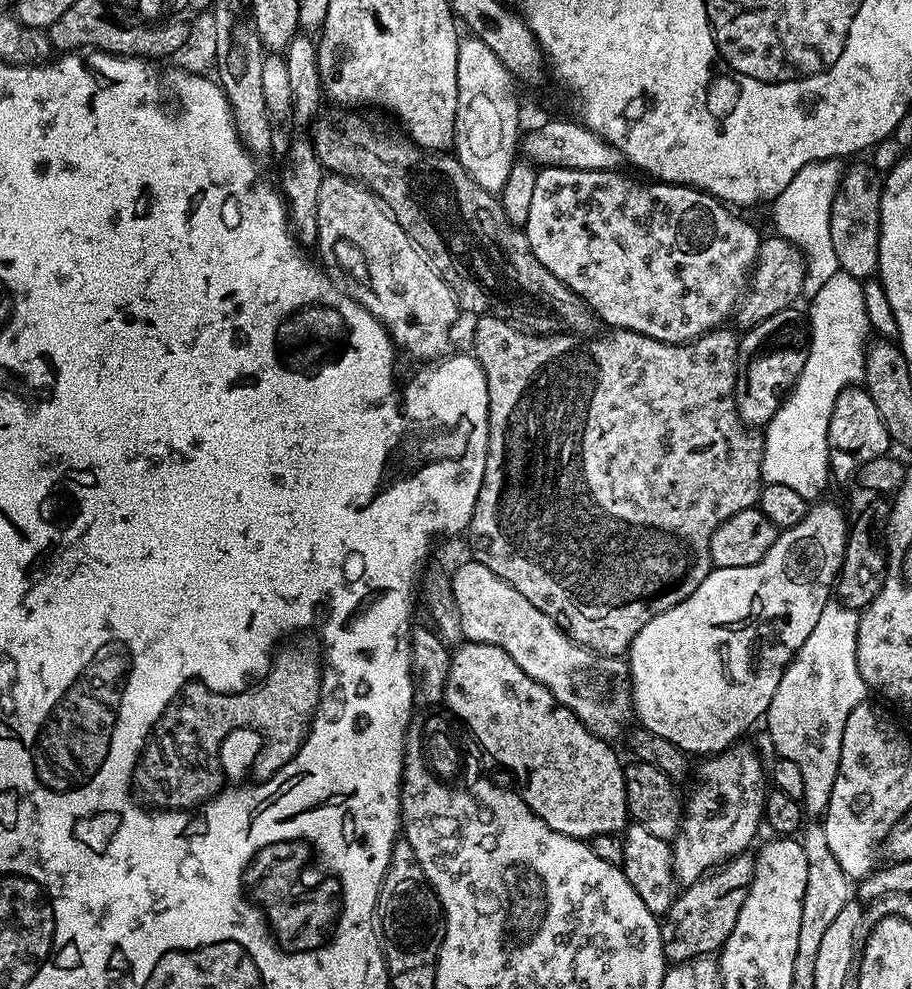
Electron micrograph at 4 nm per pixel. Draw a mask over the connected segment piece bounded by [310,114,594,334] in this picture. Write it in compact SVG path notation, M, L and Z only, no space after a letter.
M348 114L344 121L317 119L314 124L316 133L312 132L310 136L312 145L316 149L317 158L320 159L323 167L329 173L347 176L348 179L363 184L365 188L372 189L375 196L379 198L380 203L391 212L392 217L398 222L398 226L402 226L402 230L406 230L408 237L428 255L428 259L438 270L438 274L446 282L446 286L450 286L450 290L456 296L457 304L460 305L465 313L476 312L475 314L487 314L497 316L503 320L511 320L513 324L537 334L560 334L565 330L580 330L576 328L588 328L591 326L592 320L594 321L594 313L588 307L588 303L578 294L574 294L574 290L570 290L565 284L558 282L558 278L554 278L554 274L550 274L550 270L546 270L546 266L542 266L542 262L538 262L538 258L534 258L534 250L530 250L527 234L517 225L509 222L499 199L493 193L482 190L482 186L478 186L478 182L474 182L474 178L470 178L470 174L466 174L464 167L456 161L455 155L441 154L436 150L419 148L418 145L413 144L407 138L395 140L394 137L388 136L382 121L376 120L371 124L366 117L360 115L364 114Z

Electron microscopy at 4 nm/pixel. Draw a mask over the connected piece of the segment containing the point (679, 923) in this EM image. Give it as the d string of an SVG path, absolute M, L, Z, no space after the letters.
M751 855L733 856L707 872L698 882L687 885L677 895L670 910L660 920L662 950L665 961L681 964L687 960L697 960L700 956L711 957L723 948L734 922L738 922L738 910L746 902L748 887L754 874L755 859Z

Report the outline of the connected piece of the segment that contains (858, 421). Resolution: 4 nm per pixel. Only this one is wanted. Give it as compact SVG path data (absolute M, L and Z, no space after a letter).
M863 387L847 388L834 402L834 414L830 414L828 431L828 467L833 481L848 480L859 473L860 467L889 451L890 437L874 398Z

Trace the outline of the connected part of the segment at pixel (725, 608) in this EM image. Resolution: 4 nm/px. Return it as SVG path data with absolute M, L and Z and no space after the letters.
M816 502L809 507L808 513L802 518L802 522L798 522L798 526L790 526L783 529L777 535L774 546L770 546L770 550L766 550L766 554L754 566L730 566L729 568L713 567L708 577L702 582L702 586L698 586L698 590L694 590L694 594L690 594L690 598L686 598L682 602L678 602L678 606L674 606L670 610L662 610L662 614L658 614L658 618L650 618L650 622L646 622L646 626L642 626L642 630L638 630L638 634L634 638L634 642L628 647L626 653L626 663L628 665L628 677L632 679L632 711L635 719L638 721L639 727L650 730L650 734L658 734L662 738L666 738L666 742L674 742L674 746L678 746L684 753L692 758L707 758L716 755L717 752L724 752L731 748L733 744L741 739L740 736L747 730L751 724L756 724L765 719L768 714L768 707L774 698L774 690L778 690L778 682L782 682L782 674L787 670L788 663L796 656L796 651L802 646L802 642L806 642L806 638L810 638L810 630L814 630L814 626L818 626L818 617L822 615L822 610L830 603L830 597L834 592L836 577L840 575L840 567L842 566L842 558L844 557L844 548L848 544L848 530L850 527L849 517L844 517L844 512L836 504L820 504L824 502Z

